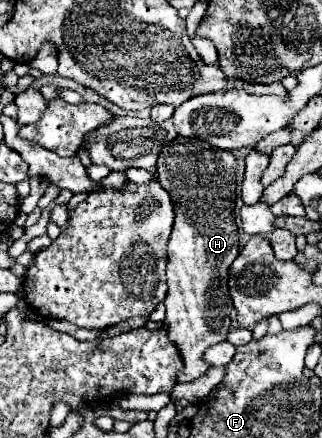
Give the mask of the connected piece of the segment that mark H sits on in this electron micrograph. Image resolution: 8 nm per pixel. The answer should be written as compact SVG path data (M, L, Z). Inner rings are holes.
M174 138L164 146L160 152L160 158L156 162L156 180L164 190L168 190L172 204L174 204L174 226L172 234L168 240L168 266L166 266L166 276L168 276L168 294L166 294L166 318L164 322L146 322L148 330L166 330L168 338L176 344L180 350L184 368L176 376L176 382L192 382L200 376L204 376L210 368L210 364L204 360L204 352L218 344L224 342L228 332L230 332L230 316L234 306L228 294L228 268L234 262L234 258L240 252L238 246L238 228L234 222L234 202L236 202L236 160L232 152L220 150L210 146L208 142L200 142L198 138Z

